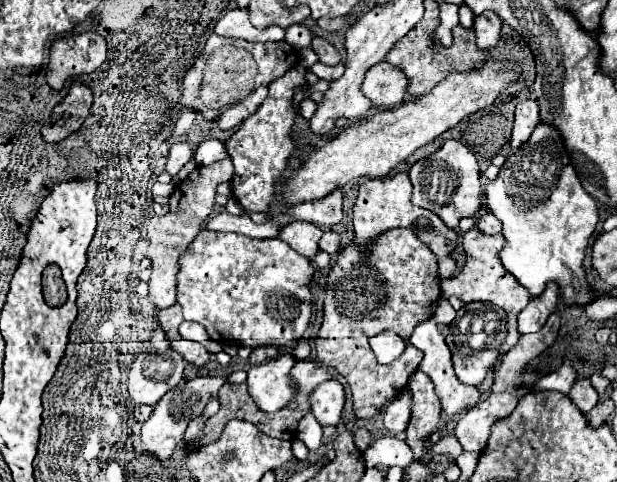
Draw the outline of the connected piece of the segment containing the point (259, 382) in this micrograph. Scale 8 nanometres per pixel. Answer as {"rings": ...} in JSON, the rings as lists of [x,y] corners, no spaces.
{"rings":[[[280,355],[248,369],[250,397],[262,411],[274,413],[294,399],[296,387],[290,379],[290,369],[294,363],[296,361],[292,355]]]}

